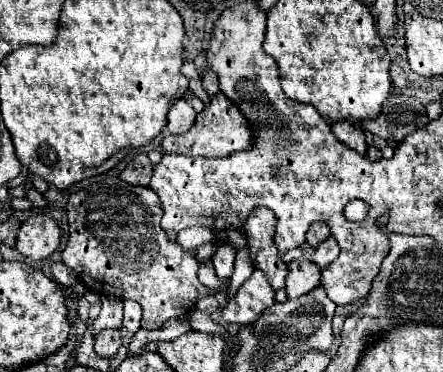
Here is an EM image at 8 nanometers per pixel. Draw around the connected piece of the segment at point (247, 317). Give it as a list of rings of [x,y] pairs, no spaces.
[[[254,267],[252,275],[238,289],[236,297],[222,309],[222,319],[228,323],[248,325],[254,323],[264,309],[276,303],[276,291],[268,285],[262,269]]]

